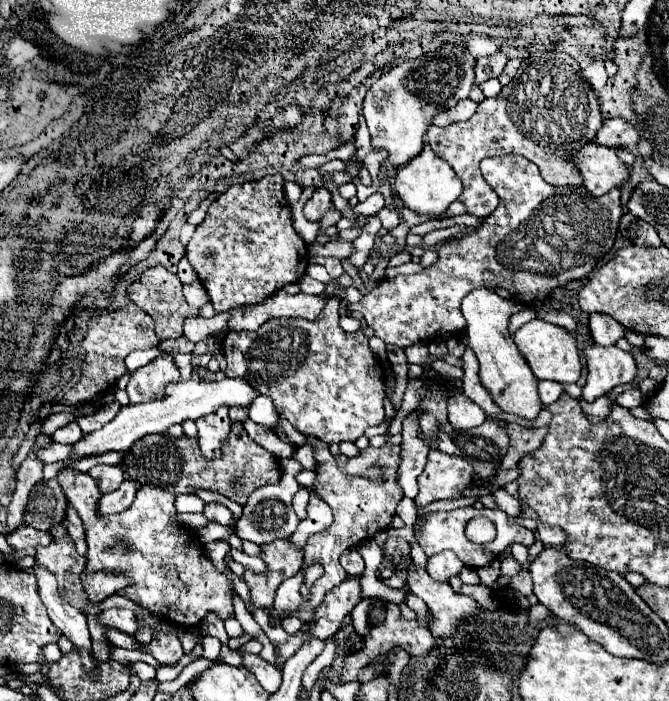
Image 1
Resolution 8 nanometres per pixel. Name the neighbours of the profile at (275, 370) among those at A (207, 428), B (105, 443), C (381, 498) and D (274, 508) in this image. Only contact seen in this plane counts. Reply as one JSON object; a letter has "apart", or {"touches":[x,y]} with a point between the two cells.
{"A":"apart","B":{"touches":[245,381]},"C":{"touches":[317,438]},"D":"apart"}

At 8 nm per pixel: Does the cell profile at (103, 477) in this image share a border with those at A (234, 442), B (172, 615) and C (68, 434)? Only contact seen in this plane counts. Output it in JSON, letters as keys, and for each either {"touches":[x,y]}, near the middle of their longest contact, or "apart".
{"A":{"touches":[123,471]},"B":{"touches":[95,482]},"C":"apart"}

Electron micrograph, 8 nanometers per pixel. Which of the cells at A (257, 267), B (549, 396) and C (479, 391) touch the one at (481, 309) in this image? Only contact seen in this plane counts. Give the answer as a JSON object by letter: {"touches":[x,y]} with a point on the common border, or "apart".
{"A":"apart","B":{"touches":[538,394]},"C":{"touches":[481,381]}}

